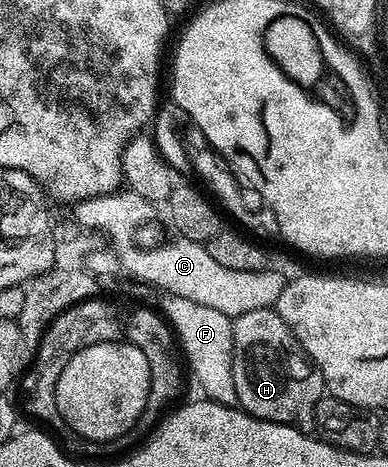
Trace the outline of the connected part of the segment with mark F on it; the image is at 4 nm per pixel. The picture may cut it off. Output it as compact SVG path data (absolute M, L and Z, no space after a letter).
M167 294L159 297L159 311L178 341L179 351L186 361L187 371L200 383L205 397L219 404L236 404L234 374L232 373L232 321L233 317L222 314L222 310L210 310L190 298L178 298Z

